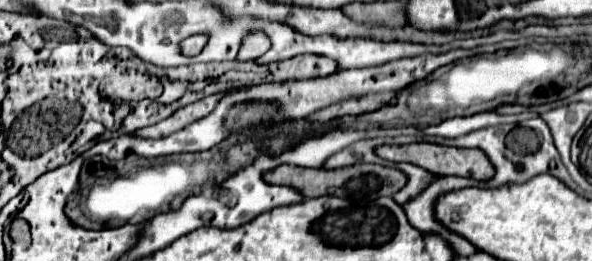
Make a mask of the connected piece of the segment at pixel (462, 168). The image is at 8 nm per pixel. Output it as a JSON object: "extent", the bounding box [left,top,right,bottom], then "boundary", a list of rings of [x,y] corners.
{"extent":[375,143,493,181],"boundary":[[[411,143],[411,145],[379,145],[375,147],[375,153],[387,161],[413,163],[417,167],[423,167],[425,171],[431,171],[433,175],[459,175],[459,177],[473,177],[477,181],[487,181],[493,175],[491,161],[479,149],[457,149],[457,147],[443,147],[433,143]]]}

